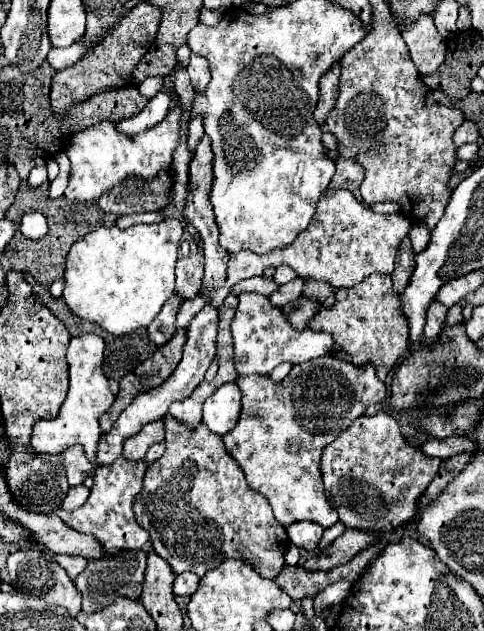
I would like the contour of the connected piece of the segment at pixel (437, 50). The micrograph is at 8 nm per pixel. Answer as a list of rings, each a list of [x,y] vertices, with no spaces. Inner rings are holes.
[[[420,16],[412,26],[402,28],[402,38],[420,76],[428,76],[440,70],[446,56],[446,46],[444,38],[434,26],[432,16]]]

